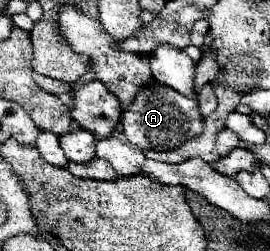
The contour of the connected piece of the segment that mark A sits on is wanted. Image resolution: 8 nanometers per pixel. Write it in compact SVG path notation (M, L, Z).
M159 82L139 88L139 96L135 96L131 108L123 112L121 124L125 138L141 150L173 150L203 132L203 116L197 108L197 102Z

